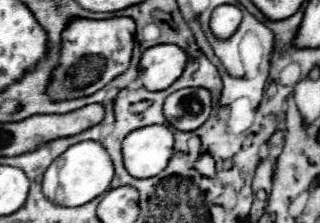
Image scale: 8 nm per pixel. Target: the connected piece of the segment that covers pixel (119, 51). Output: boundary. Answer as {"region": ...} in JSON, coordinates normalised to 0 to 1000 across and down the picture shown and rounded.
{"region":[[[341,76],[322,94],[228,85],[197,139],[191,274],[184,300],[166,318],[166,354],[153,372],[153,435],[172,453],[241,444],[322,399],[341,363],[372,345],[403,300],[416,157],[422,103],[403,76]]]}

